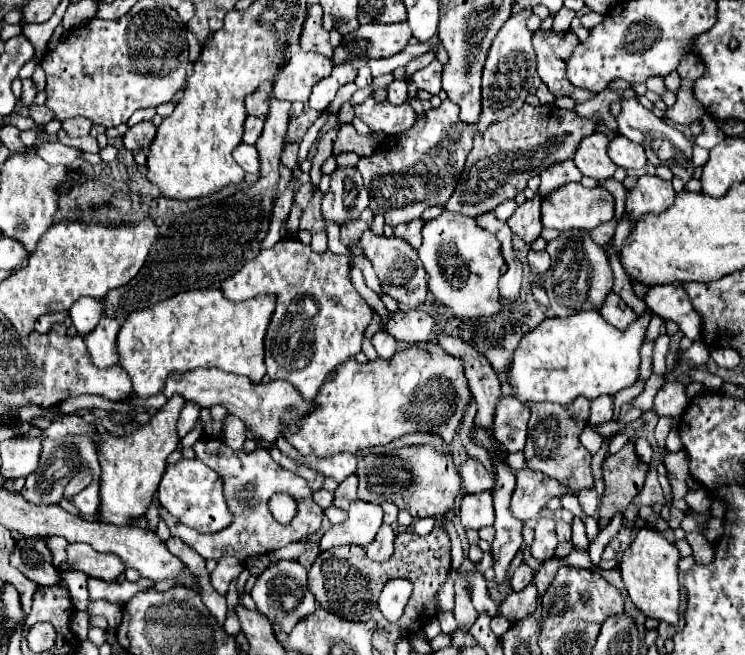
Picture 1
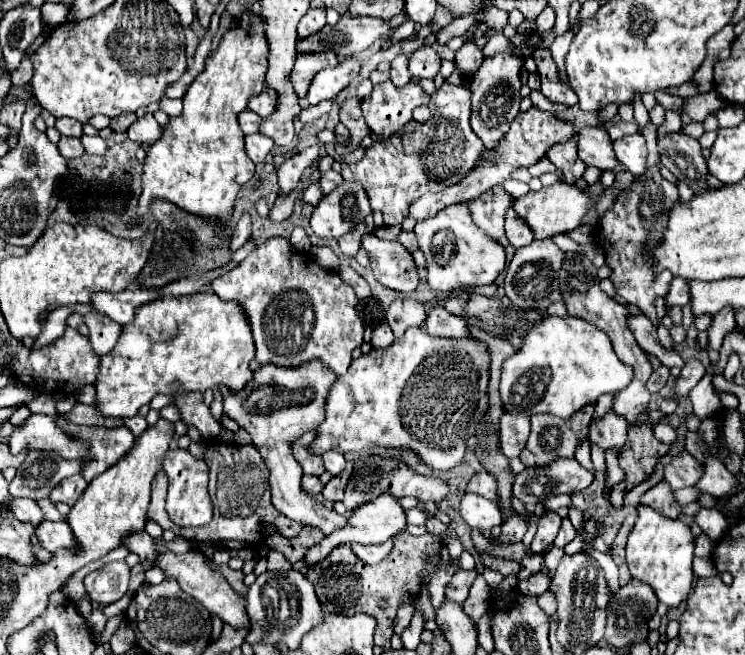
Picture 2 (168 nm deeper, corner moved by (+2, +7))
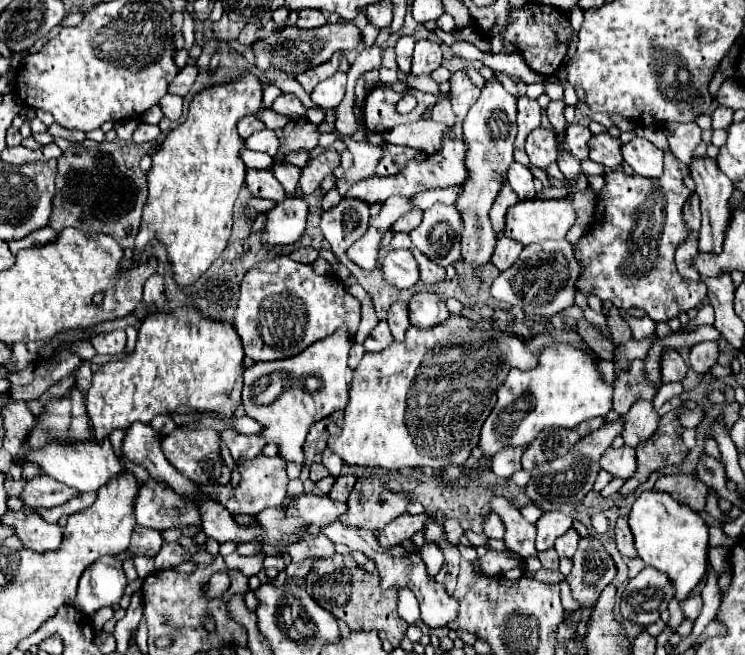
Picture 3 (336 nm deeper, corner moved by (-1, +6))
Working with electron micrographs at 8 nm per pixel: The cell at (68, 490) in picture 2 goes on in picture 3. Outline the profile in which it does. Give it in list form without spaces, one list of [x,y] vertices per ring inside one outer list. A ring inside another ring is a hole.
[[[37,476],[25,484],[19,498],[29,510],[37,508],[55,508],[75,498],[79,490],[71,486],[63,486],[63,482],[55,482],[51,476]]]

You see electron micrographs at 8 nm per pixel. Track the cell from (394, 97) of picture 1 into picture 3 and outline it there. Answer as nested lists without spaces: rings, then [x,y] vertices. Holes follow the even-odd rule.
[[[401,36],[395,44],[395,52],[397,52],[397,64],[399,70],[409,74],[411,72],[411,54],[413,54],[413,46],[415,46],[415,38],[413,36]]]

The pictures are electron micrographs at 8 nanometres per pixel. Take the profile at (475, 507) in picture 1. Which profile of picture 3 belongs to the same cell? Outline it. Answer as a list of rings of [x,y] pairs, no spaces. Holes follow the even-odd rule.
[[[491,512],[491,514],[485,518],[483,534],[485,534],[487,538],[499,538],[499,540],[503,540],[503,534],[505,534],[505,526],[503,526],[501,518],[499,518],[495,512]]]

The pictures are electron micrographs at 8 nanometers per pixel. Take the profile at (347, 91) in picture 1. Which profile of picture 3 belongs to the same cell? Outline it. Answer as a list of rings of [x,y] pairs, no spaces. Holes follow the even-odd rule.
[[[263,110],[257,118],[259,118],[267,128],[273,128],[273,130],[283,128],[289,120],[299,120],[297,116],[281,116],[281,114],[275,114],[273,110]]]

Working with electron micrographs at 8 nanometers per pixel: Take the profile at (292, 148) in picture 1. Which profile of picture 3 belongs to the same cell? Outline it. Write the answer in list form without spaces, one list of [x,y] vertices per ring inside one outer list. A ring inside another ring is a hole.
[[[301,198],[277,204],[267,214],[267,224],[261,230],[261,244],[269,248],[295,244],[297,240],[301,240],[305,232],[307,214],[309,214],[309,204]]]

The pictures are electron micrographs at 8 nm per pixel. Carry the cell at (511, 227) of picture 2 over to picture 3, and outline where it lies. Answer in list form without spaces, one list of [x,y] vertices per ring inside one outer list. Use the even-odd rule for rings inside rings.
[[[499,238],[497,246],[495,246],[495,252],[493,252],[493,258],[491,262],[495,264],[495,268],[499,272],[505,272],[507,268],[511,268],[515,264],[515,260],[519,258],[523,246],[511,238]]]

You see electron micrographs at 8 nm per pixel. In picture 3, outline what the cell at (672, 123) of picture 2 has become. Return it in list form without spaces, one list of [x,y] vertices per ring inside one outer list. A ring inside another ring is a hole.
[[[669,150],[665,152],[665,170],[659,178],[627,176],[621,170],[605,172],[605,186],[599,192],[599,202],[595,210],[595,220],[591,230],[575,242],[575,258],[583,264],[583,274],[577,278],[577,292],[585,296],[597,296],[609,300],[615,308],[623,310],[627,316],[649,316],[655,322],[667,322],[679,312],[695,308],[707,292],[707,286],[697,280],[685,280],[675,266],[675,250],[681,242],[689,238],[687,224],[683,220],[683,206],[691,196],[691,190],[683,184],[683,176],[689,174],[687,164],[677,160]]]

